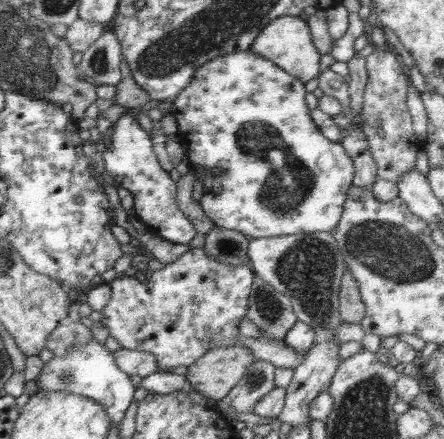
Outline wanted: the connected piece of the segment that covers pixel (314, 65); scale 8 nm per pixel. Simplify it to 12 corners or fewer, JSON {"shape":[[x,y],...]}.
{"shape":[[301,17],[272,20],[250,49],[303,83],[322,69]]}

